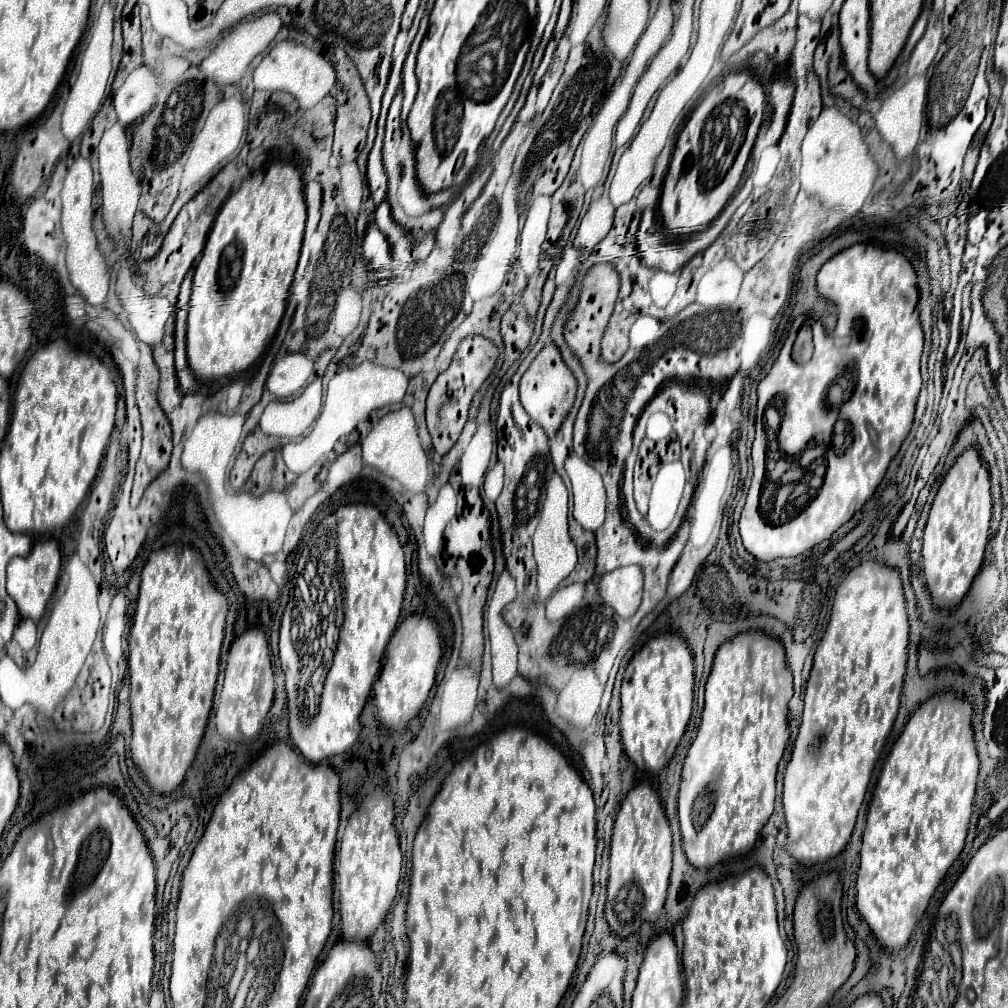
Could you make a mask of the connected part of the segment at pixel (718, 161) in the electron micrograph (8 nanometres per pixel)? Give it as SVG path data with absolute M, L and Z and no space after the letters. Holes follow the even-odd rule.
M741 71L741 73L731 73L731 75L727 75L727 77L723 79L721 93L715 93L715 97L705 97L705 99L701 101L701 105L699 105L699 111L693 109L691 117L687 119L683 131L681 131L679 137L677 137L677 145L675 145L675 151L673 151L673 157L671 157L671 165L669 165L669 171L667 171L667 177L665 177L665 183L663 183L663 191L661 191L661 201L659 201L659 211L661 211L663 223L665 223L665 227L667 227L669 231L675 231L675 235L689 235L689 233L703 231L703 229L721 213L721 209L725 207L725 203L727 203L729 197L733 195L733 191L735 191L735 187L737 187L737 183L739 183L739 179L741 179L741 175L743 175L743 169L745 169L745 163L747 163L747 159L749 159L753 141L755 141L757 131L759 131L759 125L761 125L761 121L763 121L763 101L765 101L765 91L763 91L759 79L755 79L755 77L753 77L751 73L747 73L747 71ZM711 109L717 109L719 115L717 115L717 117L711 117ZM745 143L747 143L747 149L745 149L745 163L743 163L743 161L739 163L739 161L737 161L737 155L739 155L739 151L741 151L741 147L743 147Z

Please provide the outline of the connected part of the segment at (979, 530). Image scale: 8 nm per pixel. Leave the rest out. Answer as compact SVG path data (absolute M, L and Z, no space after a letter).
M965 449L945 475L923 533L923 575L937 607L959 605L973 577L977 575L991 521L991 479L983 457L975 449Z

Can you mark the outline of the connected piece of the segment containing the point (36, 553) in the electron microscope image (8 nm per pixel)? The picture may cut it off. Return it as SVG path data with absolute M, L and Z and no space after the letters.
M41 539L33 545L27 557L15 557L7 565L7 593L15 599L21 617L39 621L45 613L45 605L53 595L57 577L61 569L61 553L55 539Z

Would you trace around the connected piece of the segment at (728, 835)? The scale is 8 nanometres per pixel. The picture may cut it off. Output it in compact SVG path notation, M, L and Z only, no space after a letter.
M745 631L725 641L715 655L713 669L705 685L705 707L695 741L691 743L679 787L679 823L683 849L693 867L713 867L725 855L749 851L763 825L773 813L775 775L783 751L789 743L789 699L793 679L785 657L785 647L769 633Z

